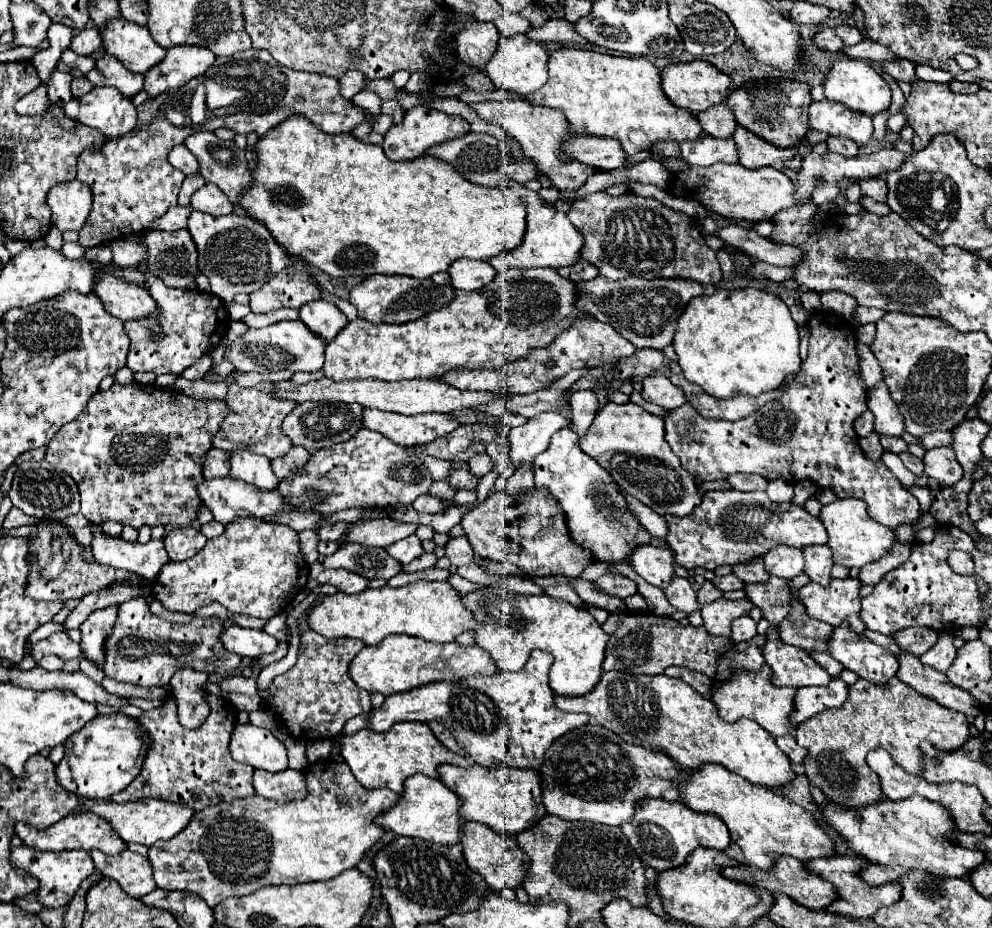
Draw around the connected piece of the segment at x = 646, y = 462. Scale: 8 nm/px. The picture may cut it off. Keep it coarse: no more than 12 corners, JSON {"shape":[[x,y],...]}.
{"shape":[[605,404],[579,446],[661,516],[689,514],[697,484],[663,418]]}

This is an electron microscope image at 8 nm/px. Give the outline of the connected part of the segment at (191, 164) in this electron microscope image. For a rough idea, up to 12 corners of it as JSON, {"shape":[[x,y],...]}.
{"shape":[[177,144],[169,152],[169,164],[183,174],[197,174],[199,164],[191,152]]}

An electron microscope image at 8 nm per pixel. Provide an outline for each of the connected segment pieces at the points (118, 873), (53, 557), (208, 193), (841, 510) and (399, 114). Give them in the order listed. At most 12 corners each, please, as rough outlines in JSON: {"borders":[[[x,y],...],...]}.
{"borders":[[[123,850],[89,852],[95,868],[119,882],[131,898],[155,890],[145,856]],[[39,522],[27,596],[83,598],[137,574],[81,560],[63,524]],[[215,184],[191,196],[193,210],[223,216],[233,204]],[[855,498],[823,506],[833,564],[863,568],[887,554],[893,530]],[[383,100],[381,112],[391,114],[395,122],[403,118],[397,100]]]}

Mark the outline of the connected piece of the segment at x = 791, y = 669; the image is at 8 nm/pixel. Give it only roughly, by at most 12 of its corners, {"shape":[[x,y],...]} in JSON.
{"shape":[[767,630],[775,686],[825,686],[833,678],[807,652]]}

